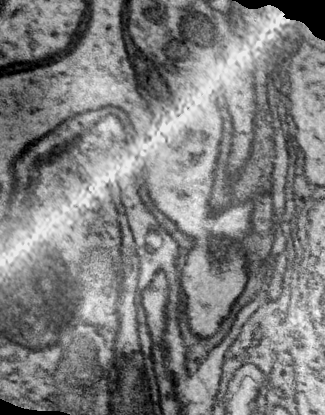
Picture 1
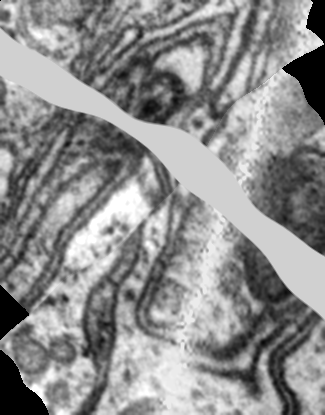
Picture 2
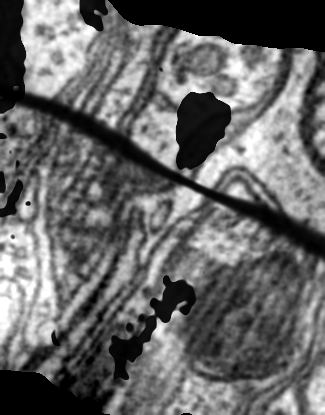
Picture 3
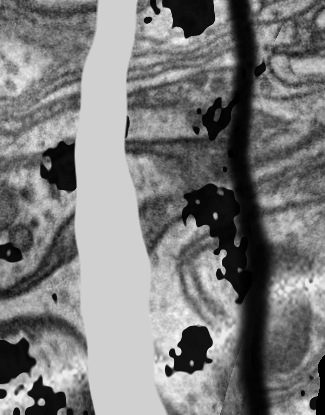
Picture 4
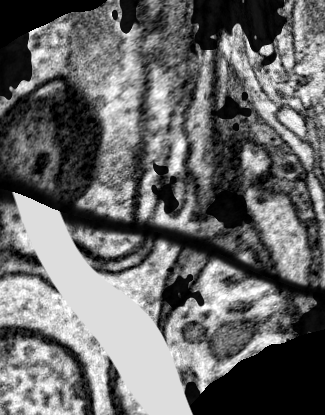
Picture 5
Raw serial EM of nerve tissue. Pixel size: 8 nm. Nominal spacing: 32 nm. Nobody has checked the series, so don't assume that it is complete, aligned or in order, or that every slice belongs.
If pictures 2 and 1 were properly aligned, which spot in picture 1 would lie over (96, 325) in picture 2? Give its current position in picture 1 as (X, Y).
(159, 93)

